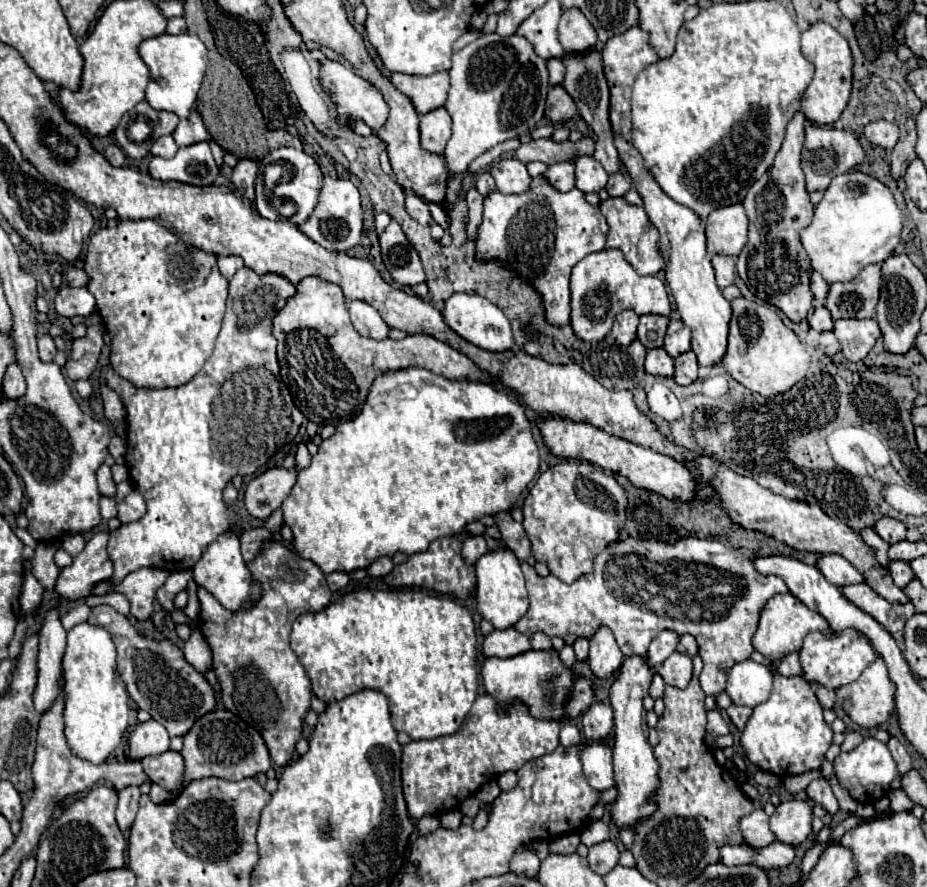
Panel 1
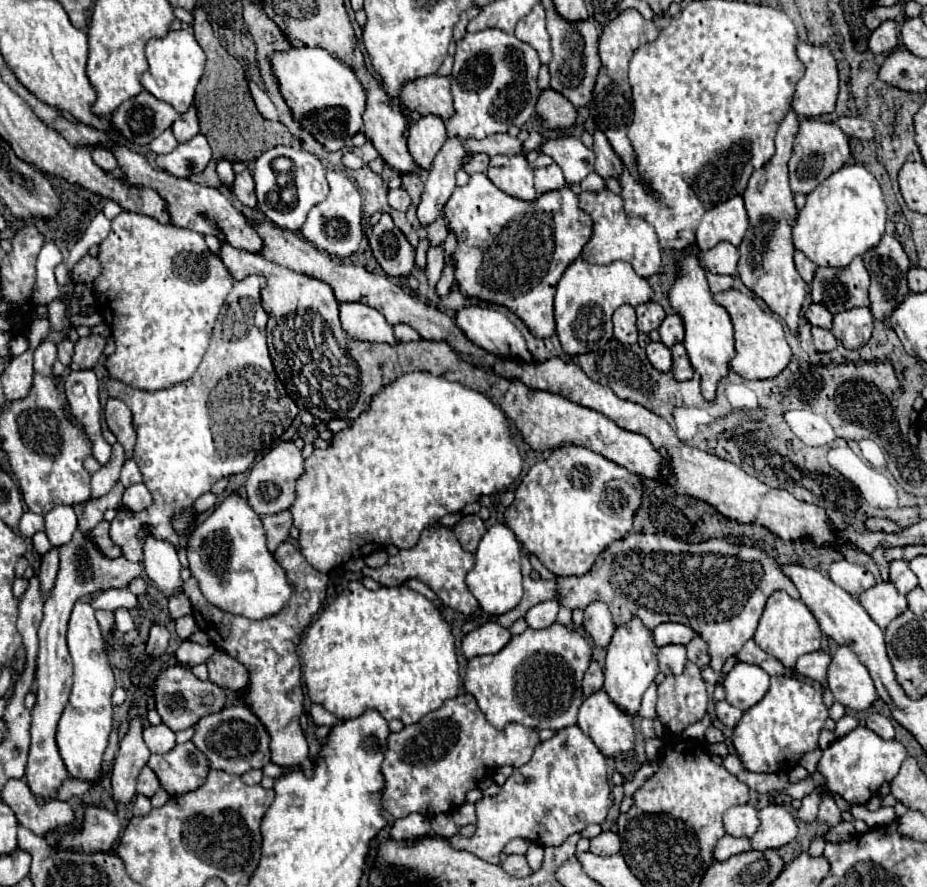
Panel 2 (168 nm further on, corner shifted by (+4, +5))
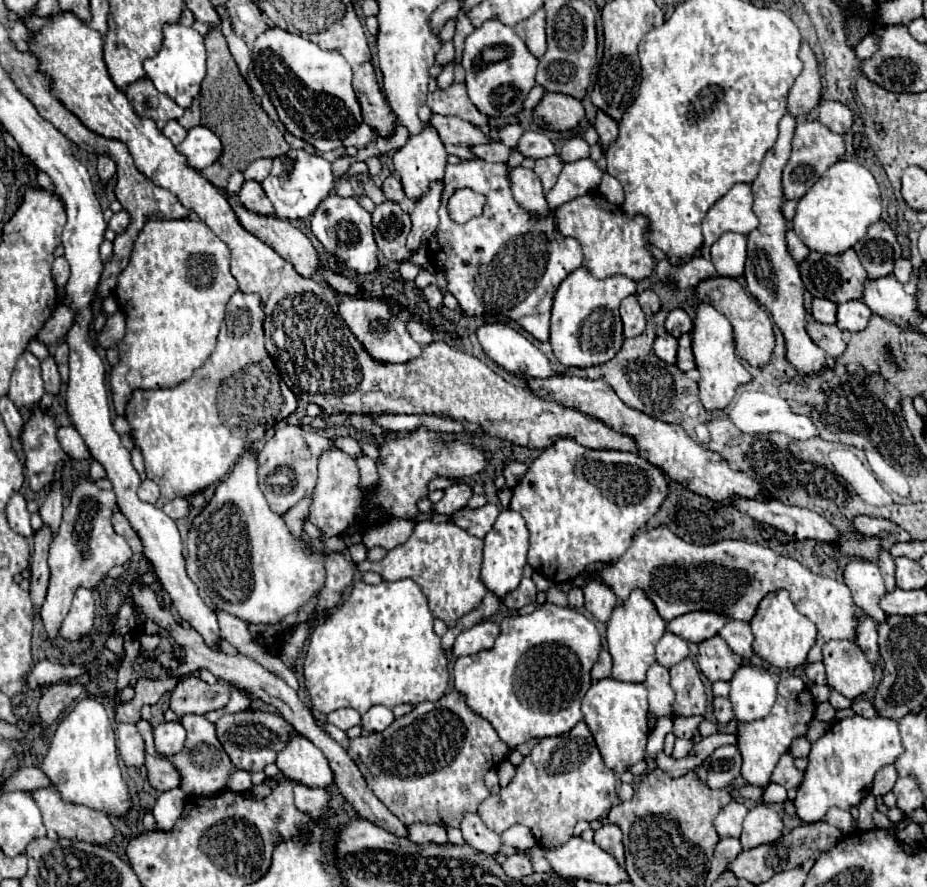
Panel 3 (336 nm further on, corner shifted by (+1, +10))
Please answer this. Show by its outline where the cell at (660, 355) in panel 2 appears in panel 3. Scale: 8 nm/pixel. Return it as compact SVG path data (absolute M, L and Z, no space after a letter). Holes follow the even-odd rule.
M669 332L655 338L653 352L667 364L673 364L677 360L677 338L673 338Z

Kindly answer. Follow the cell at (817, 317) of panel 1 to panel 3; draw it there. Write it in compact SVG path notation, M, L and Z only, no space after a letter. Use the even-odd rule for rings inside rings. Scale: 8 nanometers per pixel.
M813 298L813 318L817 322L835 324L835 316L837 316L837 304L835 302L829 302L827 298Z

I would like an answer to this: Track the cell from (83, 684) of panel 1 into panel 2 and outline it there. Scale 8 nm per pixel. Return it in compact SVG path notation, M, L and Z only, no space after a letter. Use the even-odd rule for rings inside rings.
M78 601L72 609L68 621L68 649L74 663L74 687L58 723L56 743L70 777L94 781L100 773L102 753L112 731L112 693L116 689L116 679L104 649L94 609L86 601Z

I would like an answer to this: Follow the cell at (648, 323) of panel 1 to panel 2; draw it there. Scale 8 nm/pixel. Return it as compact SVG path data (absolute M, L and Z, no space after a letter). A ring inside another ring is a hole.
M654 301L638 305L636 307L636 315L638 315L638 331L646 333L646 335L656 331L660 327L660 323L664 321L664 317L666 317L664 309Z

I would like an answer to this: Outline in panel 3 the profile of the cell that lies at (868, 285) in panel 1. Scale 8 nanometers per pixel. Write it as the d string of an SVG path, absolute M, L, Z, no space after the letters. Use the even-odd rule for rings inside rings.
M845 250L843 254L837 254L837 256L809 252L805 262L799 264L799 272L801 272L805 288L813 296L833 300L835 304L841 304L841 302L847 302L847 300L859 300L861 292L863 292L863 282L867 278L865 268L861 266L855 250Z

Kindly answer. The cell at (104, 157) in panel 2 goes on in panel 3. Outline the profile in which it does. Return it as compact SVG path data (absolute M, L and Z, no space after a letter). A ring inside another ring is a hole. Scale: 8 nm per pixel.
M99 156L99 162L97 162L97 174L103 182L109 182L115 174L115 162L109 158L109 156Z

